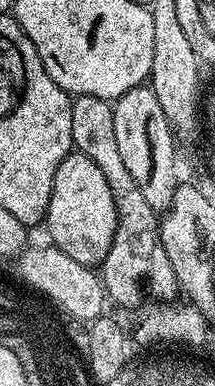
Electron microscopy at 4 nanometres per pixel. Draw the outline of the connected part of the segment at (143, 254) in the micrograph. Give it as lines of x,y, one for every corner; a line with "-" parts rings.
84,95
75,96
70,106
74,149
88,155
88,159
92,159
96,167
100,167
108,188
112,190
112,203
116,203
116,235
100,266
105,296
109,300
111,297
116,304
123,305
126,309
135,308
134,310
145,306
148,299
154,303
173,302
180,290
176,271
172,271
168,251
164,251
164,243
160,239
160,217
152,207
148,207
140,186
136,184
136,179
132,179
132,171
124,167
124,159
120,156
120,147
116,143
113,104
99,97

